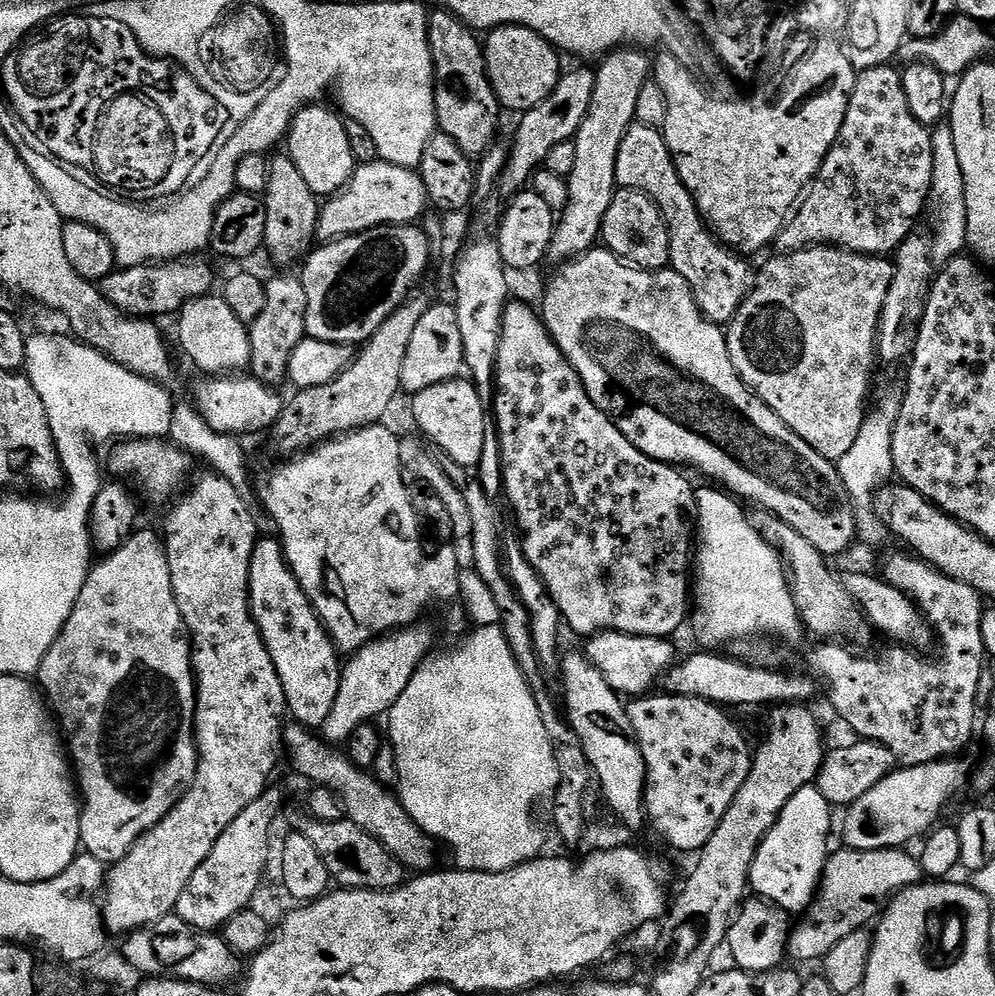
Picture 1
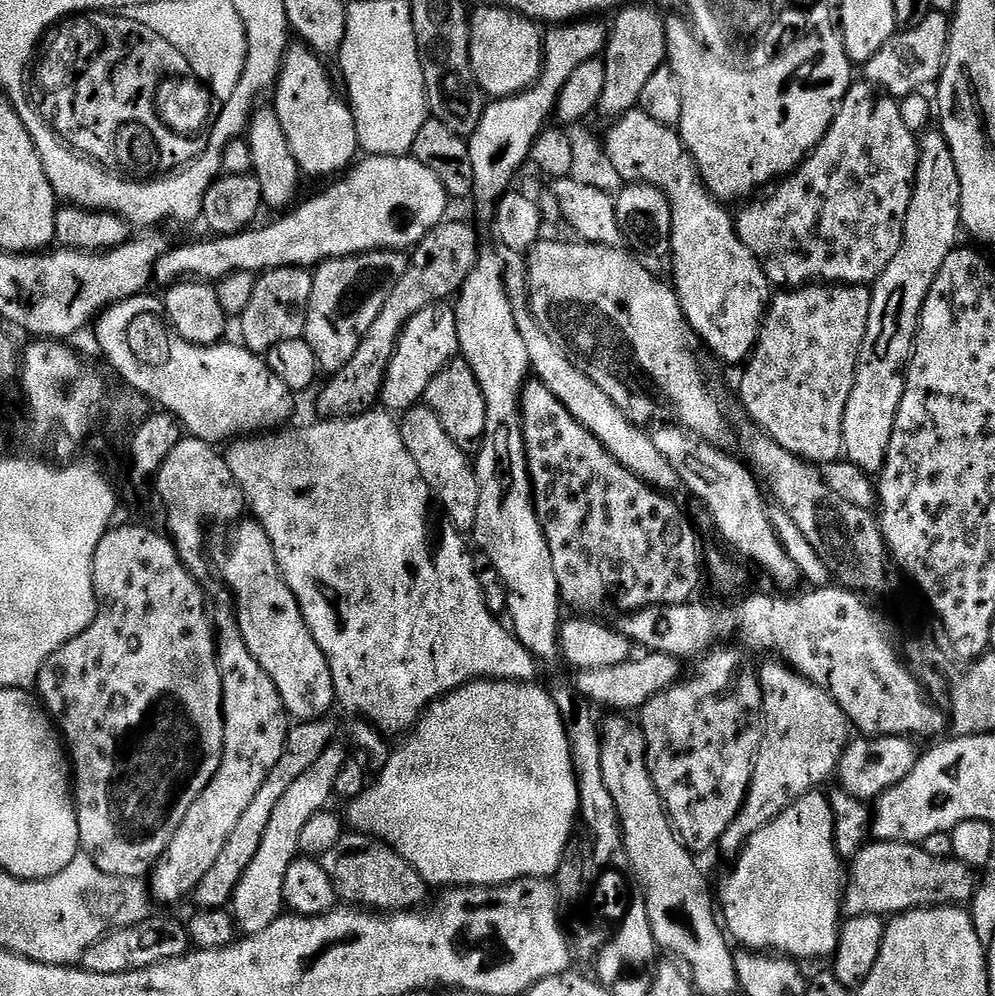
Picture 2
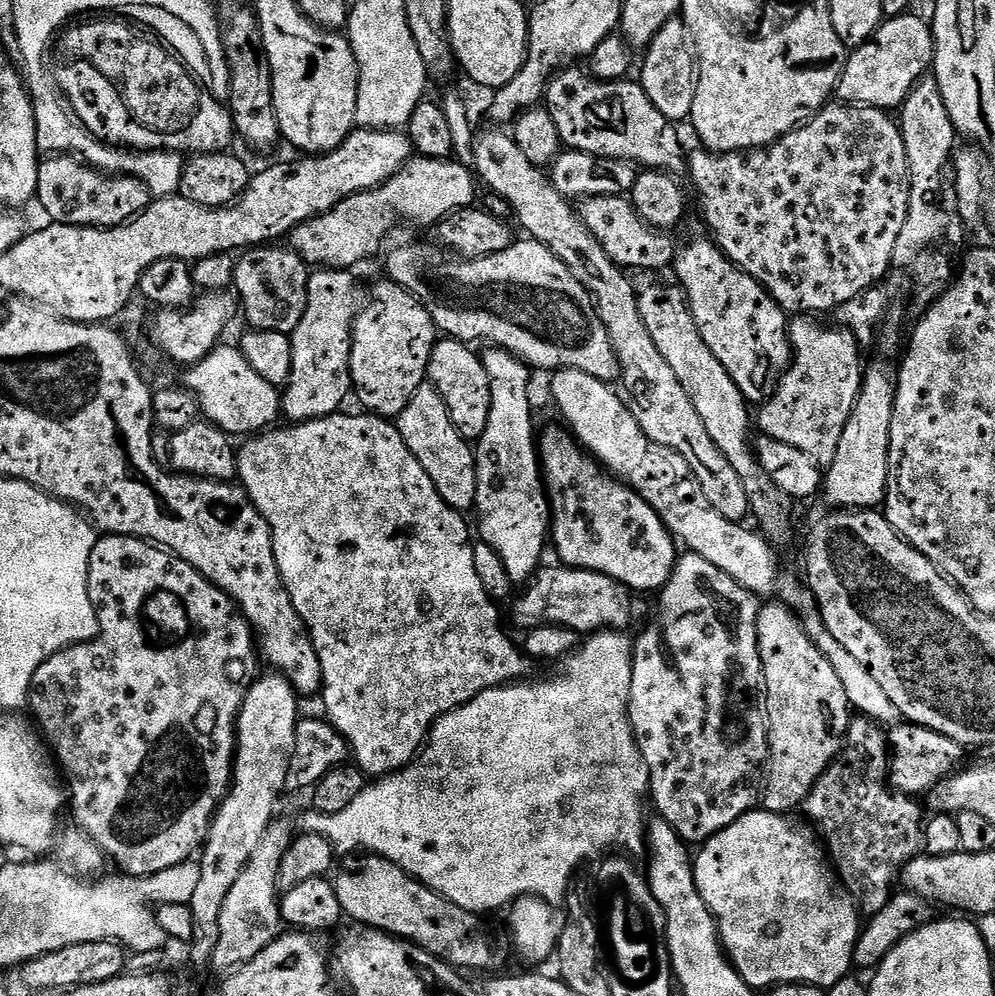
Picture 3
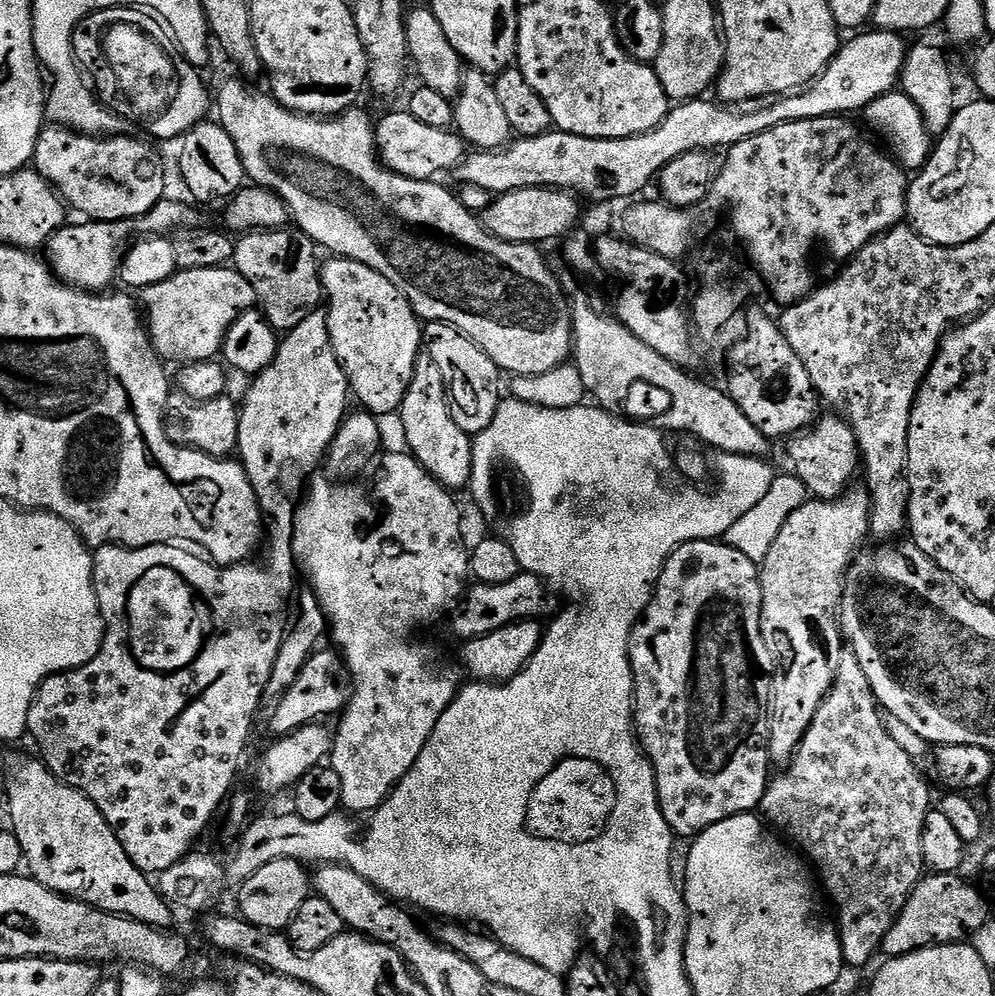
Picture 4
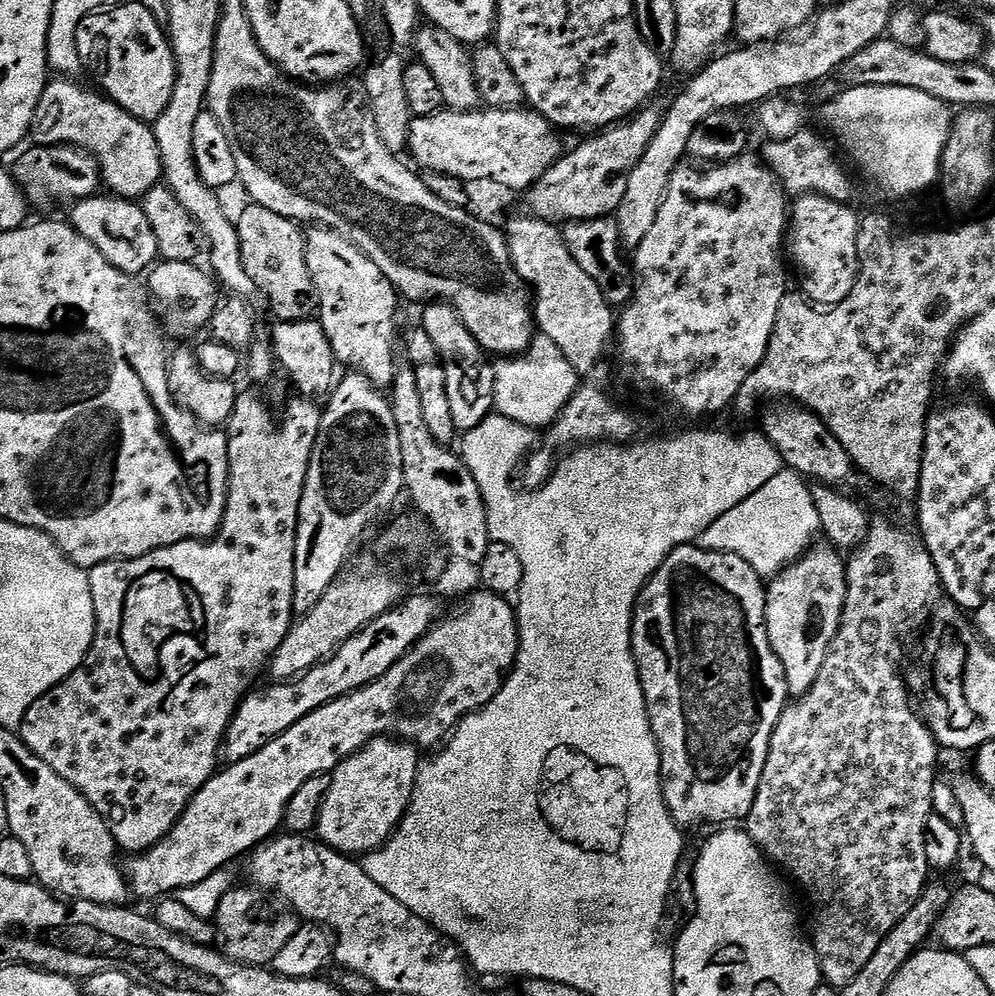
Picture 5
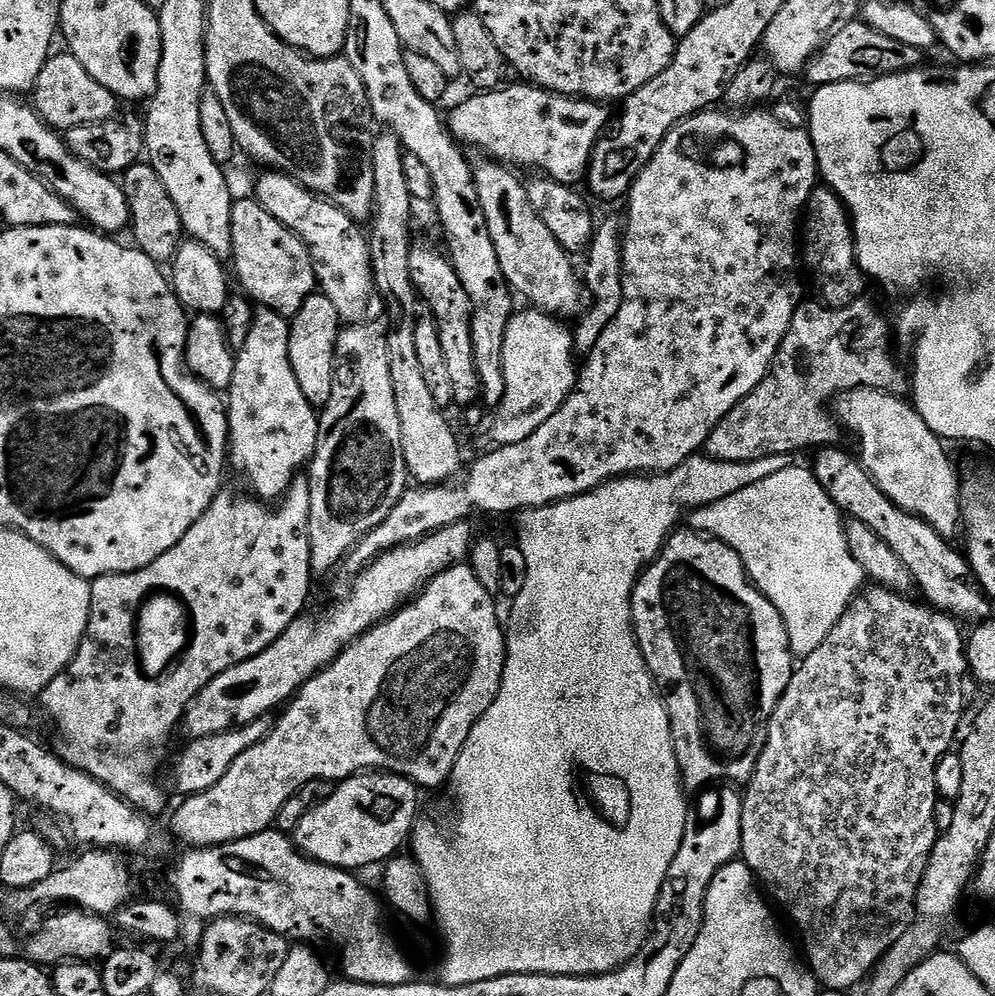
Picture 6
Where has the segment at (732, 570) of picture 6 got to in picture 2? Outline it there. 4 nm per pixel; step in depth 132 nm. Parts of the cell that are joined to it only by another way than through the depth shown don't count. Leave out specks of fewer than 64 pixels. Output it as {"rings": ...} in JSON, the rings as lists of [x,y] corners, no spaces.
{"rings":[[[720,646],[709,651],[697,663],[701,664],[692,680],[673,684],[662,694],[650,698],[650,702],[646,702],[638,712],[638,724],[648,744],[648,758],[654,765],[652,777],[656,779],[656,789],[668,809],[677,836],[693,854],[715,849],[730,822],[734,822],[742,810],[764,742],[764,695],[760,689],[757,665],[752,665],[747,651],[728,647],[732,646]]]}

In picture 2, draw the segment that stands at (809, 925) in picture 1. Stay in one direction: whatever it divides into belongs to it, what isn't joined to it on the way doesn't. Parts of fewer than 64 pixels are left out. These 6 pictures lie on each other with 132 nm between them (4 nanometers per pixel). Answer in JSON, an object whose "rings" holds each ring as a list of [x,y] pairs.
{"rings":[[[876,840],[875,842],[865,844],[864,847],[860,849],[857,856],[851,857],[850,864],[852,864],[852,873],[849,871],[846,876],[843,907],[843,911],[847,913],[848,916],[882,916],[888,918],[893,914],[912,912],[916,908],[964,906],[975,897],[978,889],[977,873],[970,866],[966,866],[961,860],[955,858],[934,858],[930,854],[926,854],[926,850],[920,844],[903,844],[902,842],[890,842],[889,840]]]}

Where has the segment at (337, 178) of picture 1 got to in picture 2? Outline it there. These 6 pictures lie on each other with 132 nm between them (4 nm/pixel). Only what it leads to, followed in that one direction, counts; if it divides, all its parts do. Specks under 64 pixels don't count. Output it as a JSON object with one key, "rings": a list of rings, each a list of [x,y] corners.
{"rings":[[[289,43],[284,63],[280,66],[280,79],[274,85],[274,107],[301,173],[335,177],[357,159],[356,120],[349,101],[341,93],[341,97],[336,93],[323,62],[307,44]]]}

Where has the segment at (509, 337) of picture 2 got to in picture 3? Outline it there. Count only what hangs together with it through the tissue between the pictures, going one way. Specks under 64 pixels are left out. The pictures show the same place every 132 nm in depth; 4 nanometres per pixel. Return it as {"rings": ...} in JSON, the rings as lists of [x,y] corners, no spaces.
{"rings":[[[489,347],[482,359],[486,374],[490,378],[490,418],[486,430],[475,441],[476,473],[478,490],[476,491],[475,515],[480,515],[479,539],[502,558],[506,574],[510,574],[513,585],[523,586],[536,575],[544,556],[544,544],[550,540],[550,505],[548,493],[542,479],[542,469],[538,455],[538,440],[532,437],[532,376],[527,364],[510,354],[504,348]]]}

